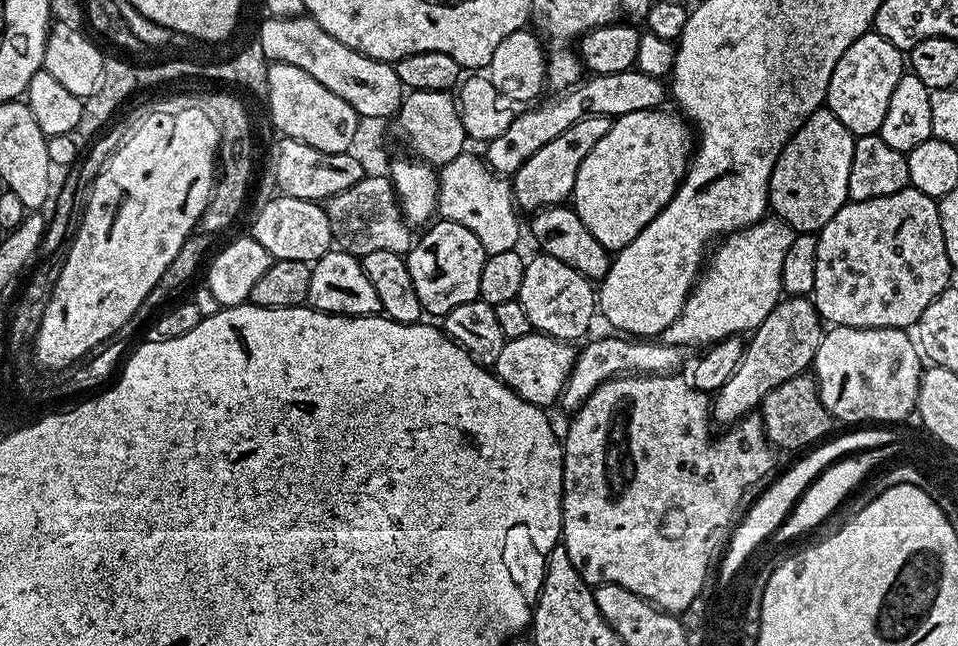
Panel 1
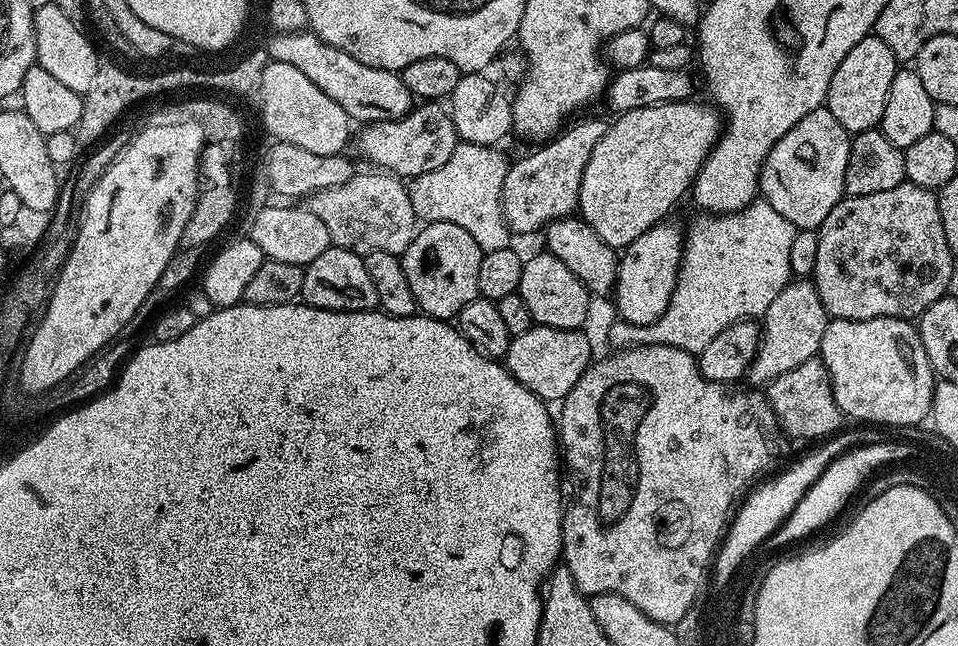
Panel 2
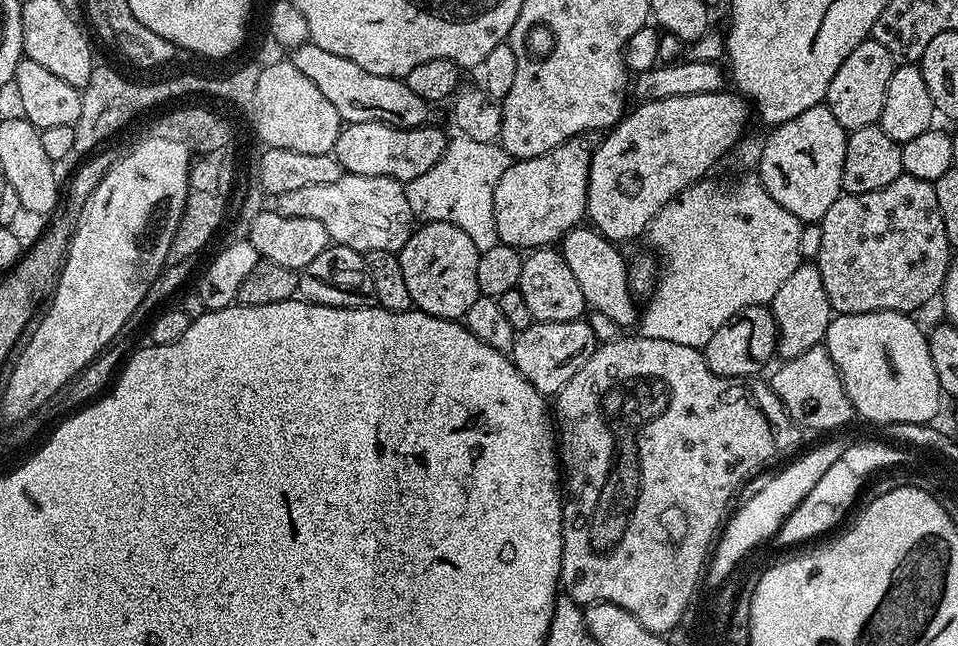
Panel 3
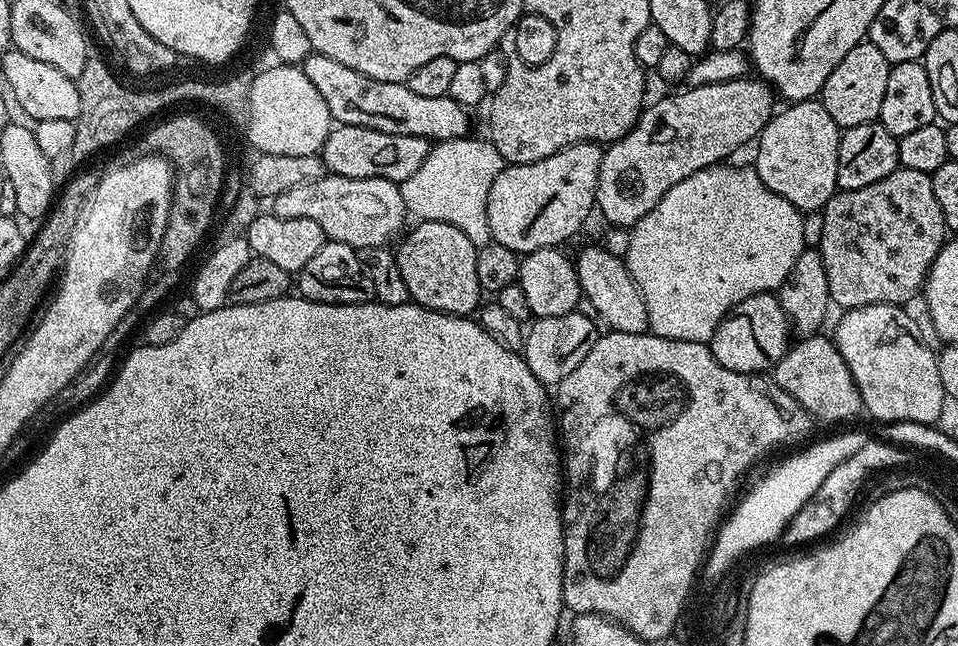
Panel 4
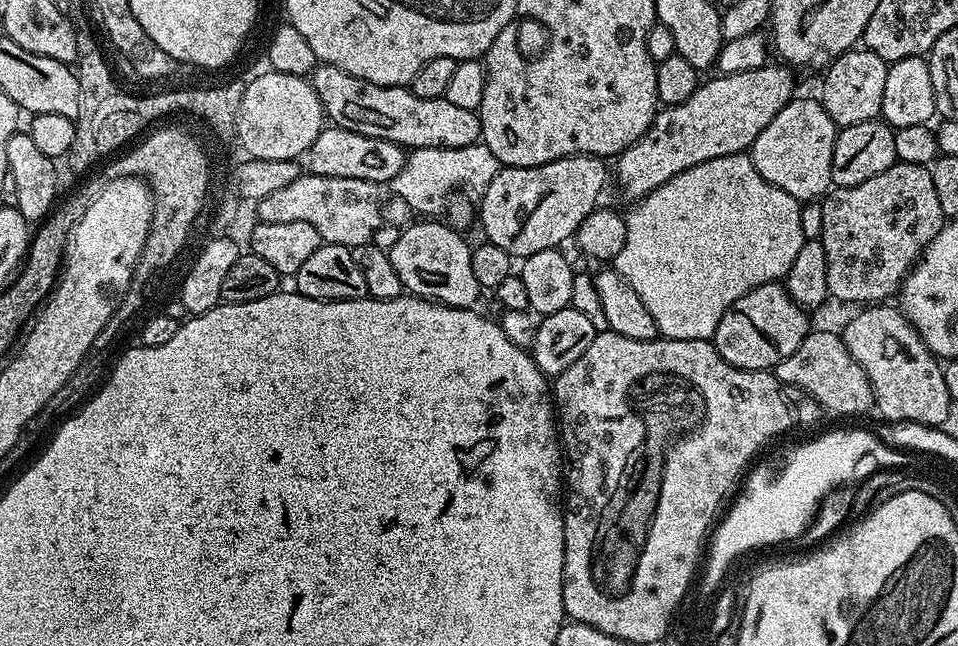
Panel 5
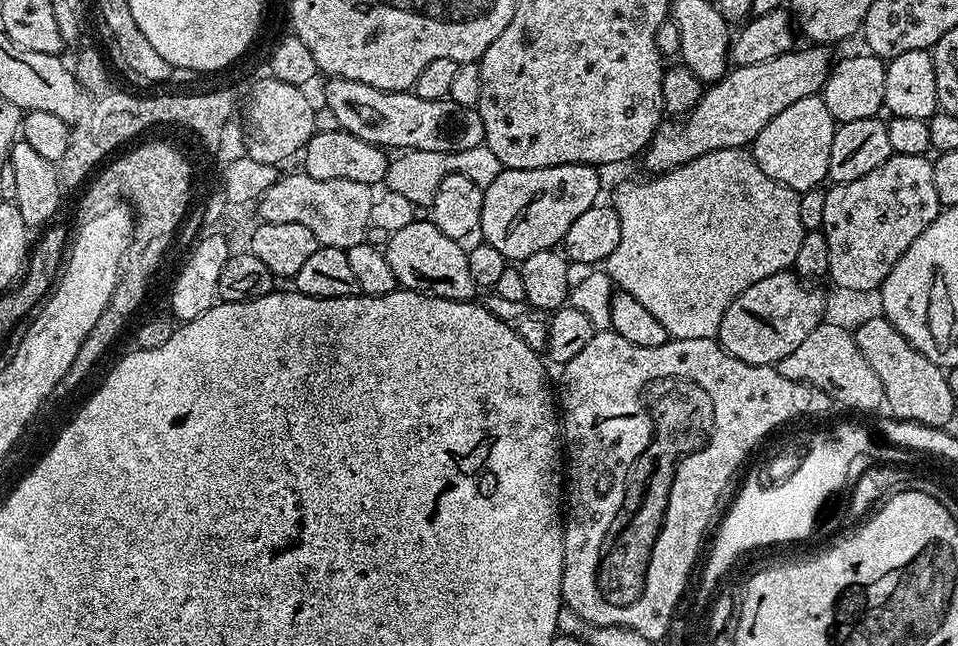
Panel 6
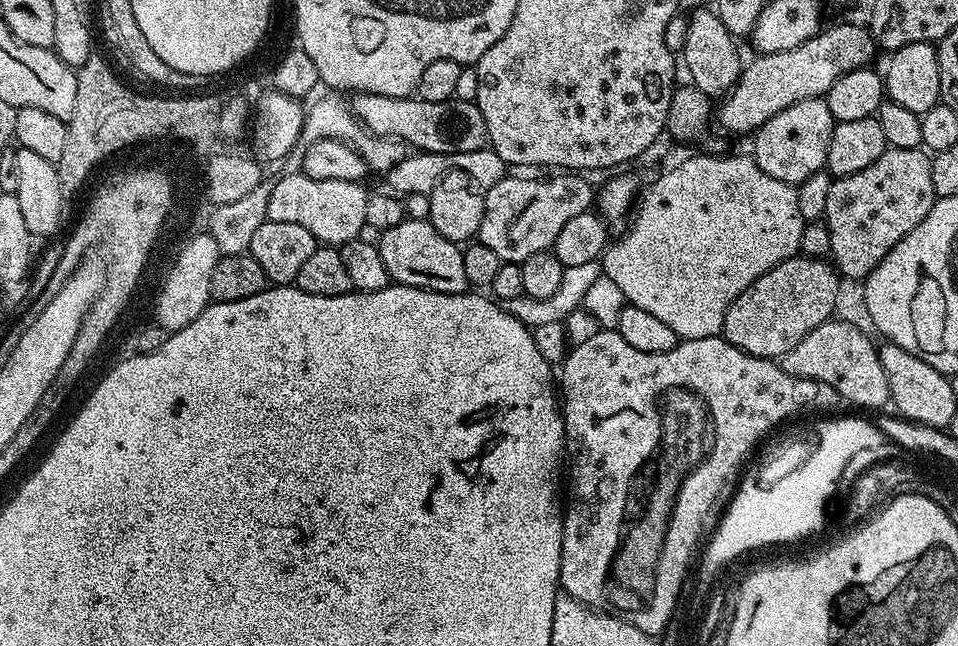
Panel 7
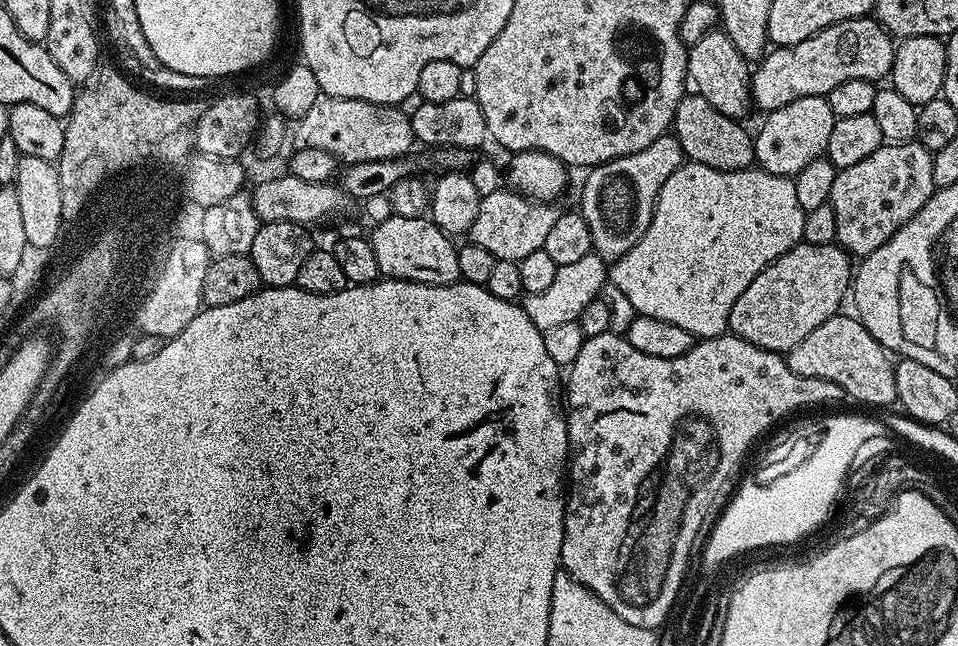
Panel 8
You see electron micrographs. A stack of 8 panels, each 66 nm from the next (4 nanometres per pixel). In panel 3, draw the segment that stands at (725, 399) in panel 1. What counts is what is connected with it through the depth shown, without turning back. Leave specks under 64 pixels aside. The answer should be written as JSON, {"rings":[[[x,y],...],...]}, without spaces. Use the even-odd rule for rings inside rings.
{"rings":[[[802,262],[790,278],[774,294],[771,305],[776,323],[776,350],[781,361],[798,358],[805,350],[821,343],[833,318],[830,298],[826,298],[826,286],[822,286],[822,274],[814,262]]]}

